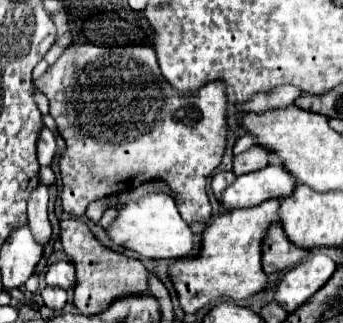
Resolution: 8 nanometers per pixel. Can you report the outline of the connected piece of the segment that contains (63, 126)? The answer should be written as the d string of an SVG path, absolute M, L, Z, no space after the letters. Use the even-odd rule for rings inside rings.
M72 44L68 46L62 56L56 60L56 64L52 64L46 74L36 82L38 88L48 94L50 100L50 116L56 120L58 132L62 136L64 132L64 142L66 148L60 154L60 174L62 174L62 206L68 214L72 216L82 216L88 208L90 202L106 198L110 194L118 194L116 188L120 188L120 192L128 192L130 186L138 186L142 182L150 182L150 180L164 180L170 184L172 192L176 194L176 204L180 208L180 216L190 224L190 222L208 222L210 220L210 202L206 196L206 178L220 166L222 162L222 154L224 154L224 146L226 146L226 92L224 92L224 84L222 82L208 82L196 92L192 94L178 94L174 92L174 88L166 82L166 78L160 72L158 60L156 60L156 52L152 46L94 46L94 44Z

